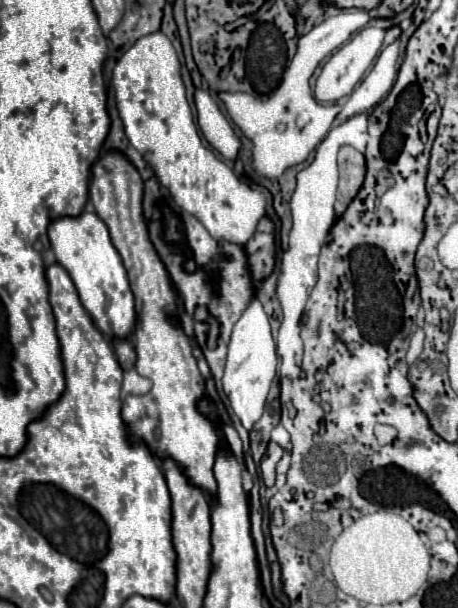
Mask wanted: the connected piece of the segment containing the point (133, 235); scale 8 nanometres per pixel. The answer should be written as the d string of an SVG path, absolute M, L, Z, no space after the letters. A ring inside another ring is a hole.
M108 151L92 165L90 201L94 203L98 217L110 229L112 243L124 259L136 301L138 325L132 335L138 355L136 371L152 381L152 389L146 395L130 395L124 399L122 417L132 441L146 443L158 459L172 457L194 485L216 495L212 465L220 443L220 431L196 409L198 401L206 397L206 383L192 355L190 339L180 325L170 321L172 315L178 315L176 295L170 287L166 267L148 237L142 215L142 187L140 173L120 151Z

